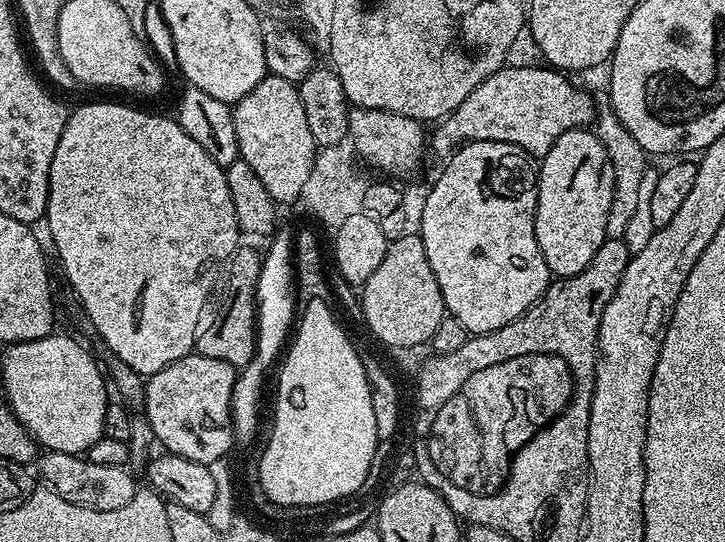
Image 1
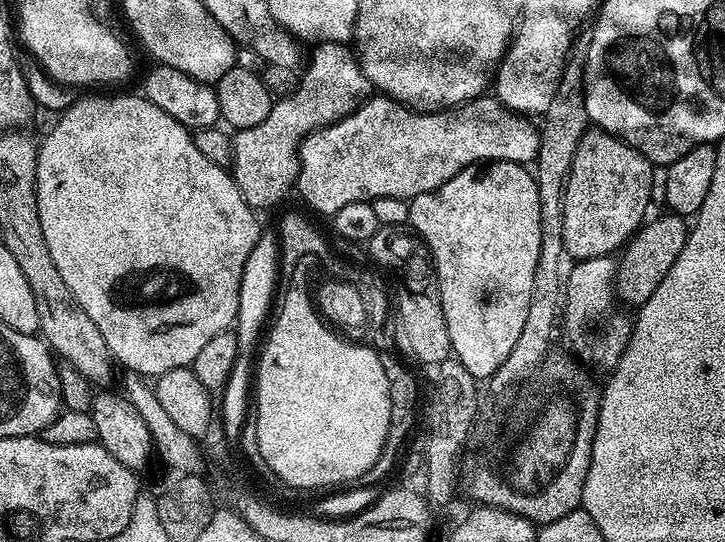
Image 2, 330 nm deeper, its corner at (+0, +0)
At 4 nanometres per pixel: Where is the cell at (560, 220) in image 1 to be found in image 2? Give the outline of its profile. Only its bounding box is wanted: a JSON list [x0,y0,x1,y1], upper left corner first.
[562,127,653,261]

